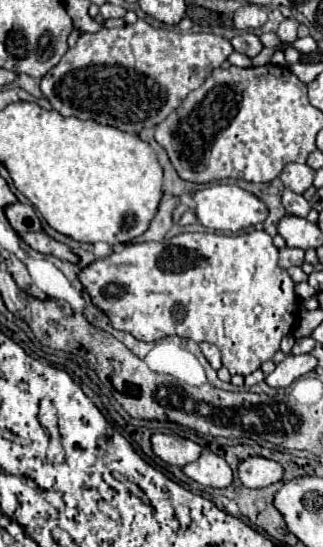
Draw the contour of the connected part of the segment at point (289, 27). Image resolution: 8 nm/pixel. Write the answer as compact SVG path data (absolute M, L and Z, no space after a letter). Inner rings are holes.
M284 19L278 27L278 37L282 39L282 43L292 43L296 39L296 29L298 29L298 21L292 19Z

